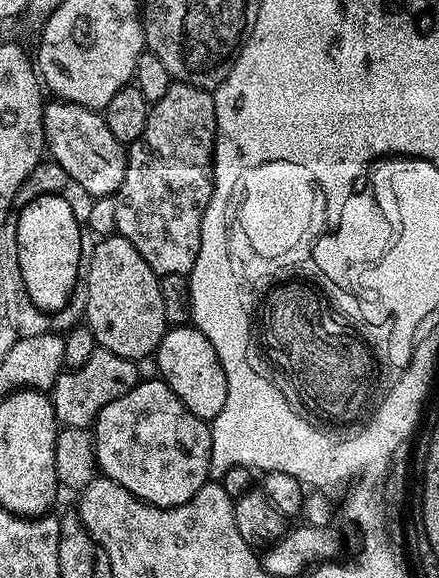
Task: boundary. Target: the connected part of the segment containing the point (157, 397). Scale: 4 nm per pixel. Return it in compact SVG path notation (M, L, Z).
M162 379L140 380L138 385L125 391L121 399L105 403L95 417L93 436L98 472L153 507L181 507L189 503L189 499L193 499L203 485L208 484L207 473L212 472L210 424L193 415L193 411L189 411L189 407L185 407L185 403L173 395Z

